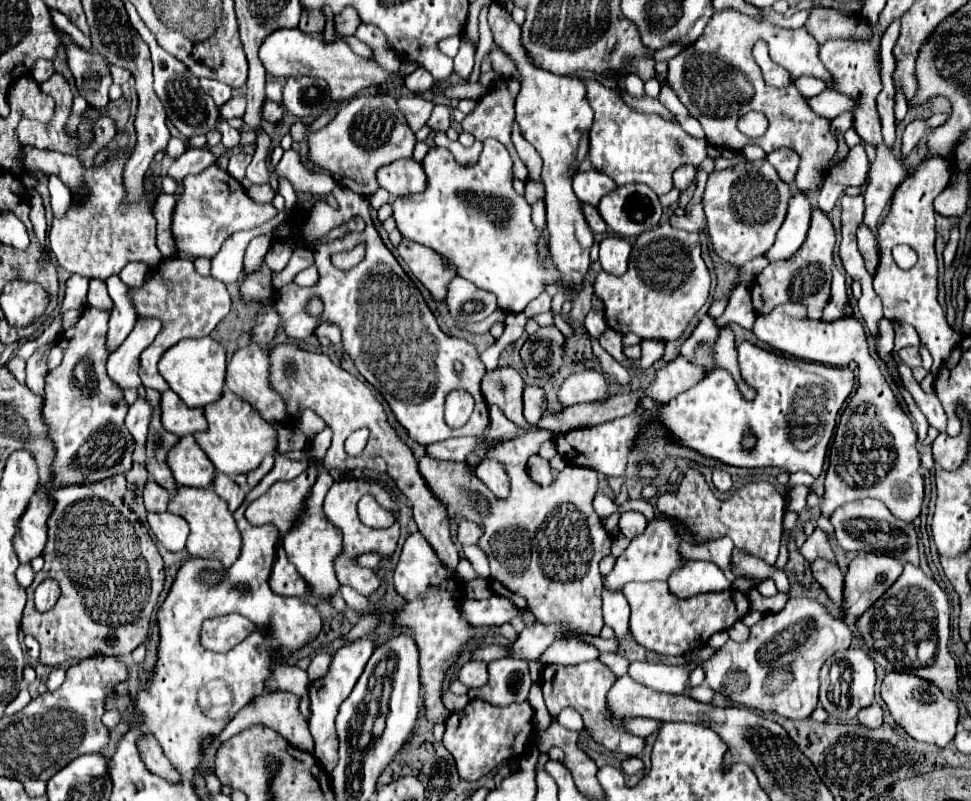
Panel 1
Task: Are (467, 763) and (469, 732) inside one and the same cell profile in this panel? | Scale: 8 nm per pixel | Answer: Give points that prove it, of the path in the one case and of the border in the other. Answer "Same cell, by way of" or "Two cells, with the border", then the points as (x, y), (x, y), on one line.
Same cell, by way of (470, 748)

